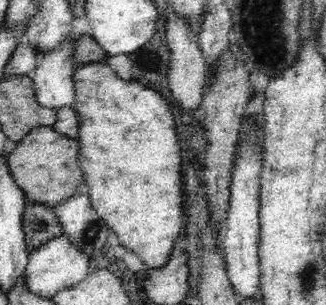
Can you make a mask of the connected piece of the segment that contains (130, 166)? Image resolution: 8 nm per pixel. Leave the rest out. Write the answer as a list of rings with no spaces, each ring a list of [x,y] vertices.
[[[79,35],[79,49],[75,60],[84,63],[75,69],[75,99],[73,108],[78,111],[81,150],[79,167],[85,171],[84,183],[89,187],[91,206],[114,231],[121,247],[127,247],[143,262],[146,269],[161,269],[168,265],[172,252],[180,247],[179,233],[185,217],[184,187],[181,174],[183,157],[179,135],[171,105],[157,90],[149,89],[139,81],[121,79],[109,65],[110,55],[103,46],[88,35]]]

